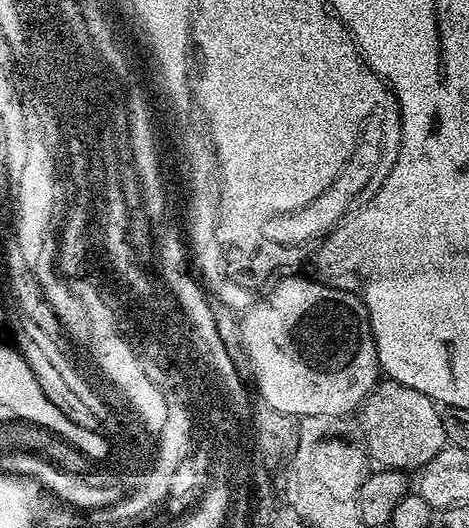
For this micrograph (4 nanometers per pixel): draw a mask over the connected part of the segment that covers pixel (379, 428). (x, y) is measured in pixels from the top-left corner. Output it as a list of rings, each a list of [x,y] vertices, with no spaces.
[[[392,379],[377,382],[359,408],[359,415],[367,458],[381,468],[419,472],[446,445],[442,415],[437,404],[426,397],[426,393],[418,393],[418,389],[410,389]]]

